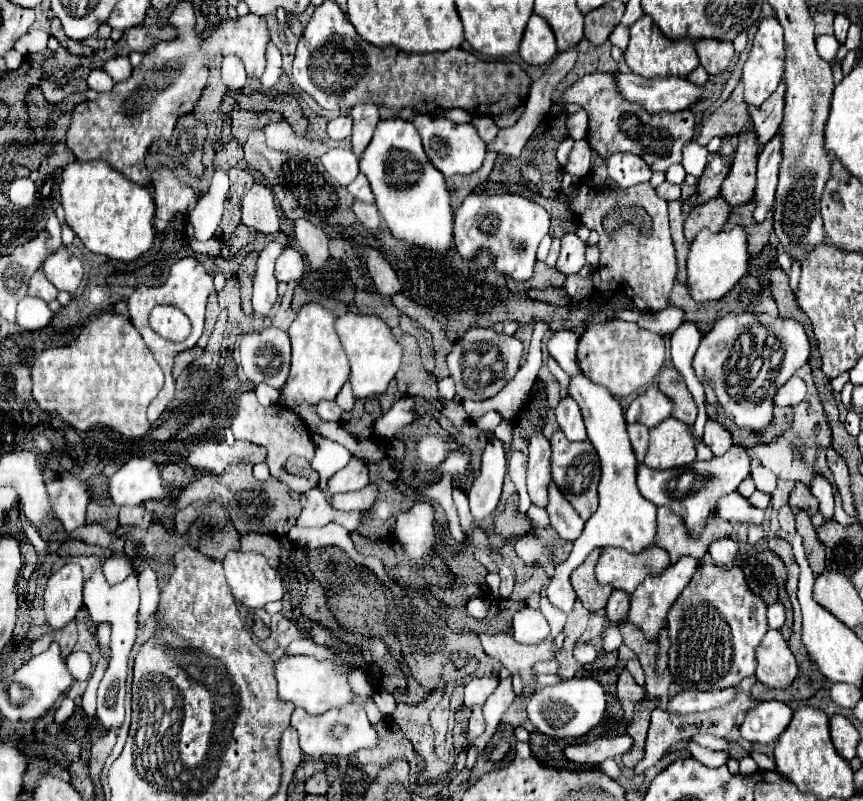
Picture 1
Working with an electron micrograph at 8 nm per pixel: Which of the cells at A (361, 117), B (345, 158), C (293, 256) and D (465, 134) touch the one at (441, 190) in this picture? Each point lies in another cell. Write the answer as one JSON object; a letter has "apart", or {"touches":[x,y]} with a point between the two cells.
{"A":{"touches":[371,138]},"B":{"touches":[358,164]},"C":"apart","D":{"touches":[423,146]}}

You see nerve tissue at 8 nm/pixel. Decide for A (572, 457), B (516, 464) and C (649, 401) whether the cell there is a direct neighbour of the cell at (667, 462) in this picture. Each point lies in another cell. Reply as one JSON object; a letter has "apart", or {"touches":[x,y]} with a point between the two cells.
{"A":"apart","B":"apart","C":{"touches":[659,422]}}

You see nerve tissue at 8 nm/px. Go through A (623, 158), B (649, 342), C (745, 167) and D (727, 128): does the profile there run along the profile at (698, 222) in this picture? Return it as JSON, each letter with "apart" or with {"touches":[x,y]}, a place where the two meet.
{"A":"apart","B":"apart","C":{"touches":[726,201]},"D":"apart"}

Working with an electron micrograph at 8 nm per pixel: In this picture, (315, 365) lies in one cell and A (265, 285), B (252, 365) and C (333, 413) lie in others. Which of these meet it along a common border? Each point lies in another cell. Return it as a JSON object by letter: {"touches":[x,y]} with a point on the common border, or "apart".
{"A":"apart","B":{"touches":[290,359]},"C":{"touches":[324,399]}}

